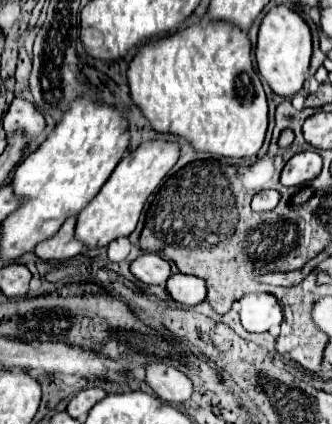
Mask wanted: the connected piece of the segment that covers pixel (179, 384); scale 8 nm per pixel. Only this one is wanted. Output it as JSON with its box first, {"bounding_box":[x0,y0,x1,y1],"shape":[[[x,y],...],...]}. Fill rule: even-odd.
{"bounding_box":[144,361,192,403],"shape":[[[154,361],[146,365],[144,381],[154,389],[154,393],[162,401],[168,403],[184,403],[192,395],[192,381],[184,377],[182,371],[162,361]]]}

